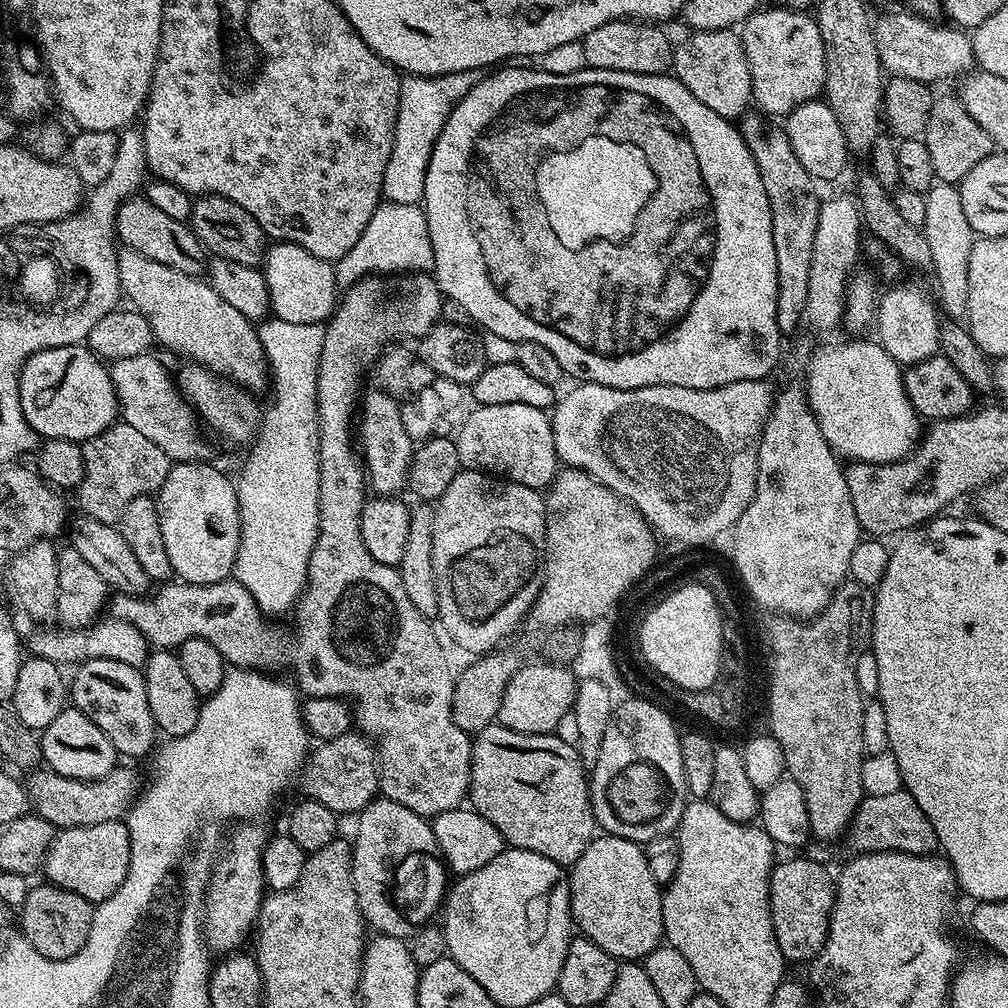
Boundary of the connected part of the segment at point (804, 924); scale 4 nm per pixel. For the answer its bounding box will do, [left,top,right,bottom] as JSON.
[768,854,836,962]

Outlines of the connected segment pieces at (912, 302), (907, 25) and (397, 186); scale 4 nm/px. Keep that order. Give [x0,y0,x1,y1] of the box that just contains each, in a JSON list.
[[874,288,940,366],[873,12,975,84],[383,69,482,204]]

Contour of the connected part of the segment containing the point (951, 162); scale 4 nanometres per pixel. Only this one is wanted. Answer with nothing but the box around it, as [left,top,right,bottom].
[922,94,994,185]

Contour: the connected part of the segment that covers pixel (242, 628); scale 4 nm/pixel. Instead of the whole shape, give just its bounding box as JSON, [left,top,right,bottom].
[110,274,473,818]

